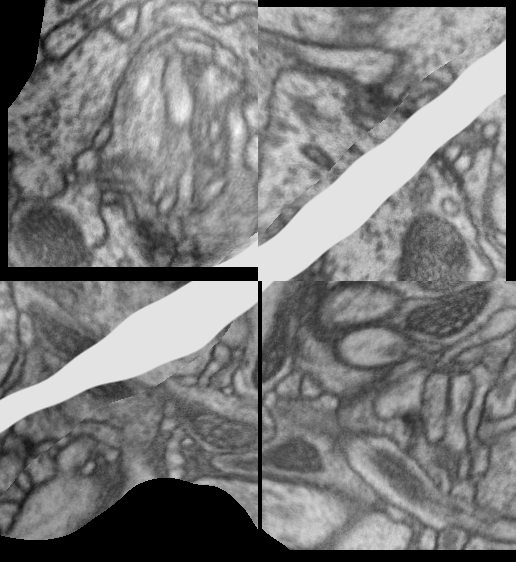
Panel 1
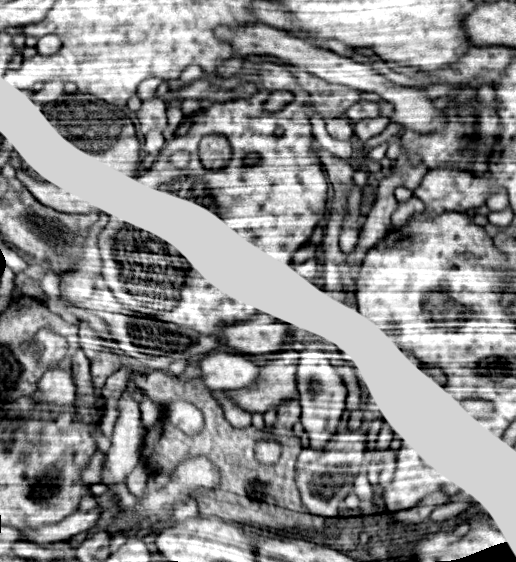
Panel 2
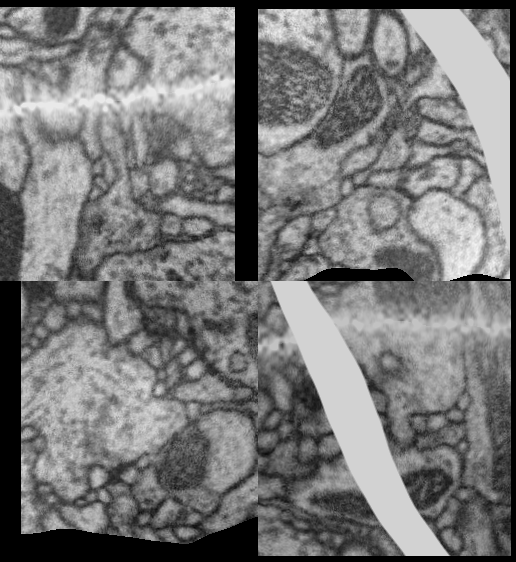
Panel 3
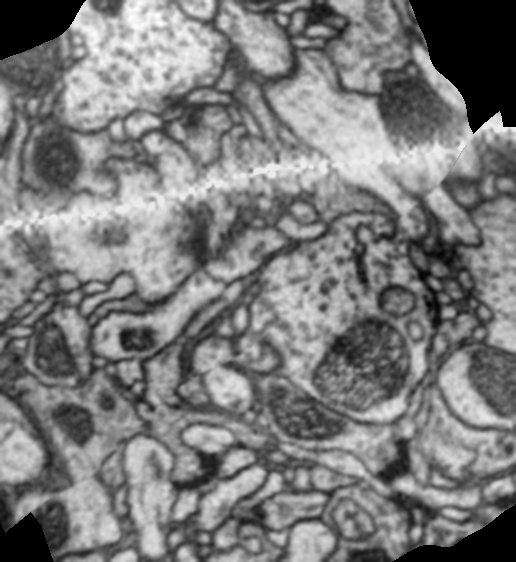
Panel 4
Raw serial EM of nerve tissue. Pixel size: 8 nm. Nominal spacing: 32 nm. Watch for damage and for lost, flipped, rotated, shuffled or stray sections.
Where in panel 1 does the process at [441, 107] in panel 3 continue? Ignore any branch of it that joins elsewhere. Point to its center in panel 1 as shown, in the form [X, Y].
[434, 410]

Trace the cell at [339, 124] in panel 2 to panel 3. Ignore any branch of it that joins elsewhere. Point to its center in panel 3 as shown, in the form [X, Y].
[171, 226]

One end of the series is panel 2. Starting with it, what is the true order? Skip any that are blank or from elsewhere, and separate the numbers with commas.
2, 4, 1, 3

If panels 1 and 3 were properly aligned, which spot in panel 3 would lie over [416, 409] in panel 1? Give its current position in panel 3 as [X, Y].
[447, 94]

